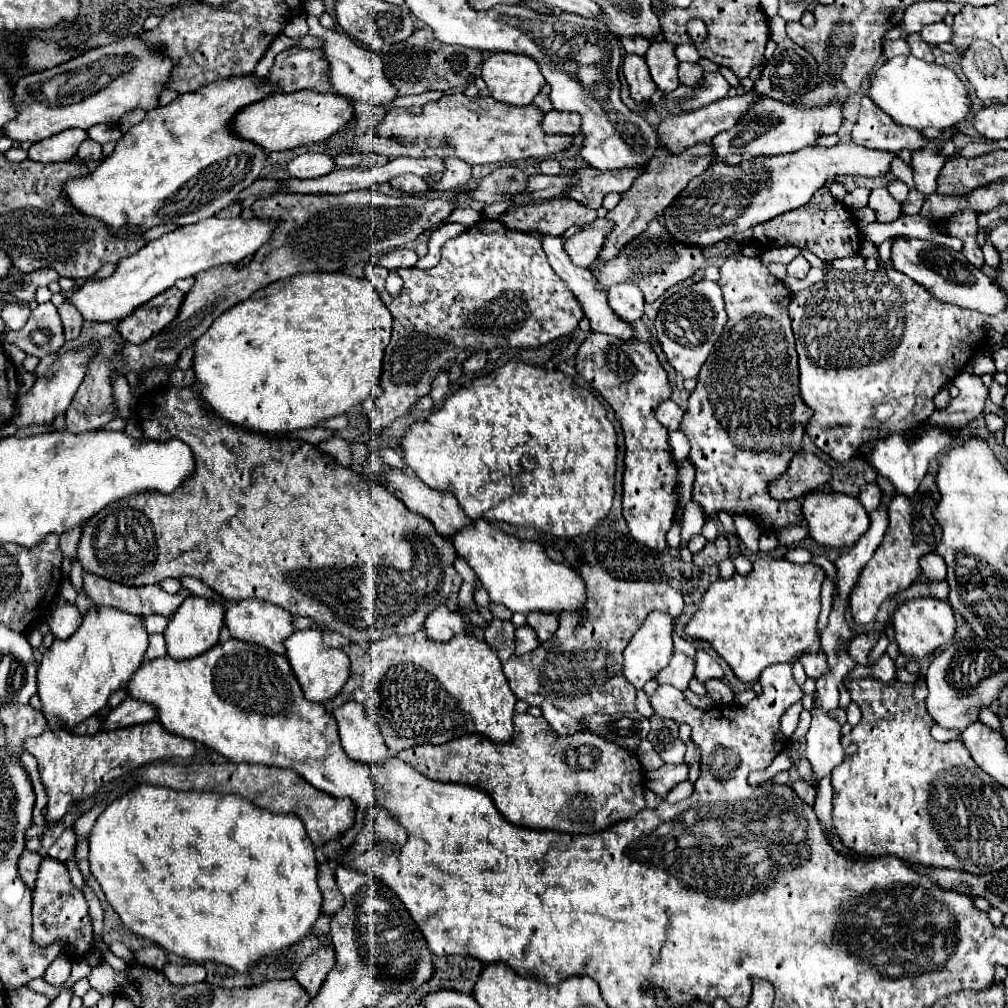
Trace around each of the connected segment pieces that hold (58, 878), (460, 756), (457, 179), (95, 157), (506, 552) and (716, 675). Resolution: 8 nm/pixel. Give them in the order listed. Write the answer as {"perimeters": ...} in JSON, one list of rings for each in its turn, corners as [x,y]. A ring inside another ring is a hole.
{"perimeters":[[[[45,857],[39,865],[37,881],[33,887],[33,943],[47,947],[53,941],[61,941],[63,953],[69,961],[77,961],[93,951],[93,927],[89,907],[83,893],[73,887],[69,871],[61,861]]],[[[529,713],[523,715],[515,715],[515,733],[513,739],[509,743],[493,743],[487,737],[481,735],[463,735],[459,739],[453,739],[449,743],[443,745],[417,745],[405,751],[399,751],[397,757],[405,763],[409,763],[411,767],[415,767],[419,773],[423,773],[429,779],[435,781],[443,781],[443,783],[463,783],[463,785],[471,785],[477,789],[483,789],[485,793],[489,793],[489,797],[495,801],[495,807],[503,813],[503,817],[507,817],[507,821],[519,825],[519,827],[527,827],[527,829],[553,829],[553,831],[561,831],[561,833],[595,833],[601,829],[607,829],[627,817],[635,817],[635,813],[639,813],[641,809],[645,809],[645,797],[643,797],[643,773],[641,773],[641,763],[637,759],[637,755],[627,753],[627,749],[619,747],[619,745],[611,745],[609,741],[603,741],[599,735],[595,733],[575,733],[569,737],[561,737],[557,735],[551,725],[545,721],[545,717],[533,717]]],[[[449,157],[443,161],[445,161],[445,175],[441,177],[441,181],[433,183],[433,189],[447,191],[447,189],[457,189],[457,187],[463,187],[469,183],[471,167],[467,163],[459,161],[455,157]]],[[[87,139],[87,141],[81,143],[81,147],[77,151],[77,157],[81,161],[85,161],[85,163],[89,163],[89,161],[101,161],[101,145],[95,143],[93,139]]],[[[473,519],[471,525],[459,529],[449,539],[457,555],[463,557],[475,571],[493,603],[501,603],[513,613],[561,613],[583,607],[585,585],[583,579],[579,579],[579,573],[575,573],[575,569],[569,565],[553,563],[539,543],[523,541],[511,533],[505,533],[485,519]]],[[[697,649],[697,669],[695,669],[695,677],[699,681],[707,681],[707,679],[723,679],[723,669],[719,667],[719,663],[709,657],[705,651]]]]}

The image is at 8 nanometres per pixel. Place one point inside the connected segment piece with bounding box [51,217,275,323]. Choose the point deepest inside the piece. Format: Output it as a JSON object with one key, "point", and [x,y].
{"point":[191,249]}

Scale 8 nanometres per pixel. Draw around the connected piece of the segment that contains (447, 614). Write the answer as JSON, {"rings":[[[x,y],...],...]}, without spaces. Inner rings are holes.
{"rings":[[[443,605],[439,609],[433,609],[427,615],[423,627],[425,627],[425,633],[431,641],[441,641],[441,643],[445,643],[453,635],[465,631],[465,623],[463,623],[461,615],[451,613],[449,609],[443,609]]]}

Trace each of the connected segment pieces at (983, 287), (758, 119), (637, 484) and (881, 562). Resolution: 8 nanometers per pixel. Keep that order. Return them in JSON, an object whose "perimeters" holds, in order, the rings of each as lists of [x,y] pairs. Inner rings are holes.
{"perimeters":[[[[895,237],[891,239],[891,261],[893,267],[919,285],[923,285],[933,297],[939,301],[949,301],[959,307],[975,309],[979,313],[995,315],[1007,309],[1007,297],[1003,291],[999,291],[997,283],[983,275],[977,267],[973,267],[963,253],[939,245],[935,241],[925,241],[925,239],[909,239],[909,237]]],[[[757,99],[735,127],[721,131],[711,143],[715,145],[717,159],[731,165],[737,165],[757,155],[795,153],[805,145],[813,145],[821,135],[837,133],[843,125],[843,109],[845,105],[841,101],[829,101],[823,107],[805,107],[775,99]]],[[[591,333],[583,341],[577,351],[575,369],[603,395],[621,423],[625,435],[623,517],[631,529],[631,537],[655,551],[663,551],[667,547],[665,533],[671,529],[677,509],[677,495],[673,493],[677,469],[669,455],[667,429],[655,419],[657,405],[673,393],[667,371],[651,349],[651,341],[623,341],[601,333]]],[[[927,475],[915,495],[915,501],[907,501],[907,497],[903,495],[893,495],[887,507],[887,517],[889,517],[889,527],[883,535],[881,545],[877,547],[875,555],[871,557],[871,561],[865,565],[855,591],[851,593],[851,613],[853,619],[861,625],[869,625],[875,621],[875,615],[881,607],[881,603],[895,595],[901,589],[907,589],[921,573],[919,567],[919,559],[925,553],[931,553],[939,541],[941,541],[941,527],[937,523],[937,519],[933,517],[933,509],[939,503],[939,489],[937,483],[931,475]]]]}

